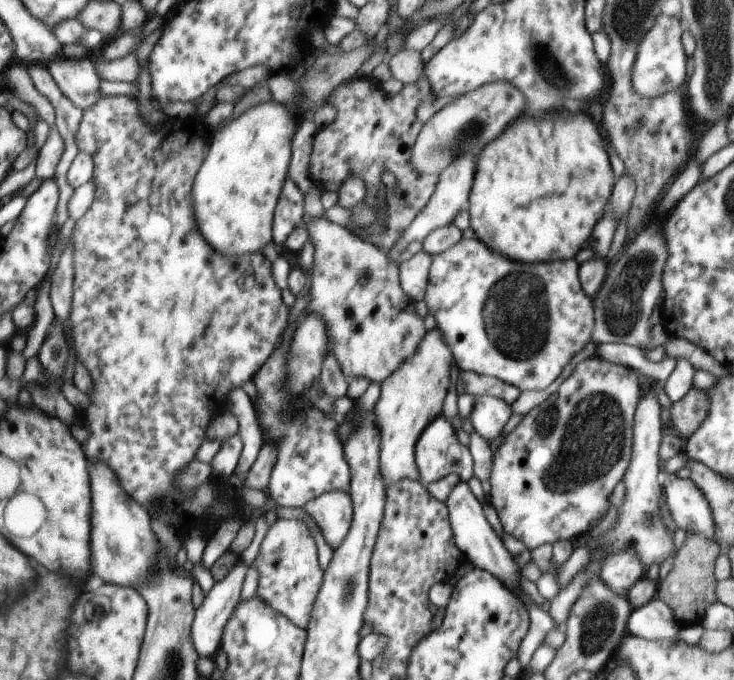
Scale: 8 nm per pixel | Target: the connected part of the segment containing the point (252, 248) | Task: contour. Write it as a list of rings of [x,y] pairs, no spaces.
[[[271,99],[251,106],[215,132],[193,188],[199,232],[215,252],[231,257],[253,254],[274,242],[276,208],[293,160],[293,113]]]

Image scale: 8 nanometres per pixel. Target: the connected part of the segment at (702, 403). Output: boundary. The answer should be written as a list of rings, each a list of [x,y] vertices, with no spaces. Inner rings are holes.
[[[691,386],[681,400],[672,403],[668,410],[669,422],[665,424],[665,430],[685,439],[705,420],[707,408],[709,400],[706,392]]]

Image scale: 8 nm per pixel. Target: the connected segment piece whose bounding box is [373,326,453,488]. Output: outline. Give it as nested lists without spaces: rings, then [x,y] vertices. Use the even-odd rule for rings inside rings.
[[[433,326],[425,331],[421,342],[417,344],[413,356],[409,356],[381,383],[380,395],[373,407],[375,414],[375,428],[379,432],[380,442],[380,476],[384,488],[401,480],[420,477],[414,461],[414,446],[423,432],[439,416],[441,400],[447,394],[449,386],[449,366],[451,366],[453,352],[445,344],[441,330]]]

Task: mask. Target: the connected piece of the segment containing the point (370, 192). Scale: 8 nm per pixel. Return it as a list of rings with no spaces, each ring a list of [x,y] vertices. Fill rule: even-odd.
[[[423,74],[416,82],[405,83],[401,92],[395,94],[393,98],[387,98],[381,90],[378,82],[373,78],[361,77],[357,78],[352,85],[341,83],[333,89],[333,92],[328,96],[327,103],[335,108],[335,117],[331,123],[318,129],[312,136],[311,150],[308,160],[307,174],[310,182],[320,189],[331,188],[329,192],[338,192],[339,184],[345,180],[345,170],[347,176],[355,176],[360,178],[365,185],[365,194],[363,202],[367,206],[373,208],[375,212],[375,220],[369,228],[345,228],[349,234],[363,238],[365,242],[373,244],[375,248],[381,248],[385,252],[389,252],[393,248],[393,244],[397,242],[397,238],[401,236],[401,232],[413,222],[413,218],[417,216],[425,208],[425,204],[429,202],[432,197],[433,190],[436,189],[439,174],[417,174],[417,170],[413,168],[412,164],[412,148],[419,136],[419,132],[424,124],[416,118],[417,104],[431,94],[429,82]],[[391,172],[395,178],[395,192],[385,192],[383,184],[381,184],[381,174]],[[377,191],[384,192],[385,207],[380,207],[377,201]]]

